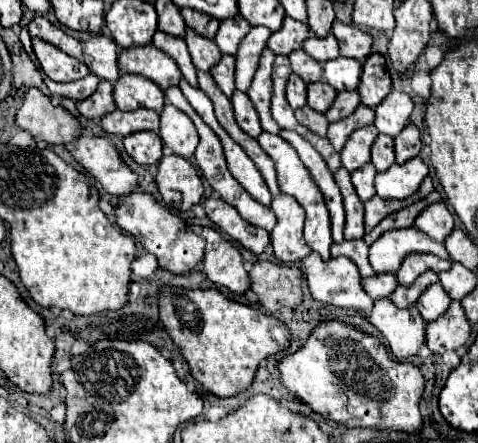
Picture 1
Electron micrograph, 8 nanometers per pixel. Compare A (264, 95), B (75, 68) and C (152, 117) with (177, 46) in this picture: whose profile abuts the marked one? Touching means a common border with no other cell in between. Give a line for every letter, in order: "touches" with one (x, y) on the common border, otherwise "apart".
A: apart
B: apart
C: apart

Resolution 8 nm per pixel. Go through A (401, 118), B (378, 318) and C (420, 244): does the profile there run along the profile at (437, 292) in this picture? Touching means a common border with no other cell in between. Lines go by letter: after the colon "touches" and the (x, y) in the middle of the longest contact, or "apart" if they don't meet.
A: apart
B: touches (420, 314)
C: apart

